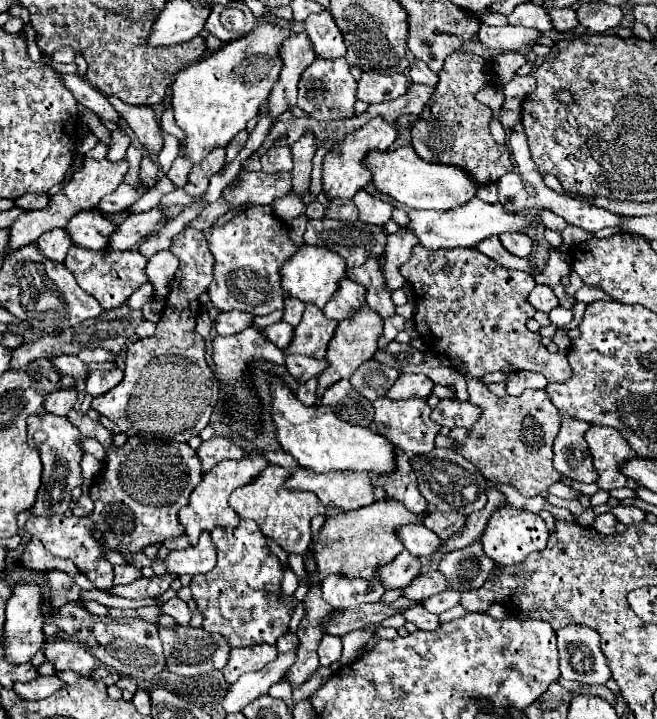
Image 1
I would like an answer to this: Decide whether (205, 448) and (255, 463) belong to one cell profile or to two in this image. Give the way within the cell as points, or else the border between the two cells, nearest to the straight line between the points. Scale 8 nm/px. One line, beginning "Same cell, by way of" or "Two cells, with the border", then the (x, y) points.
Two cells, with the border (203, 475), (206, 474), (206, 472), (209, 472), (212, 468), (215, 468), (220, 462), (223, 462), (224, 460), (241, 460), (245, 455)

